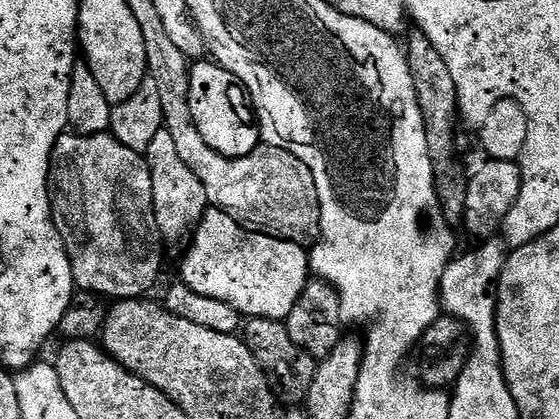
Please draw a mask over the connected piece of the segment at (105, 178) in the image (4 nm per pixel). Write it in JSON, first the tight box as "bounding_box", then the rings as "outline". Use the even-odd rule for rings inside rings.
{"bounding_box":[49,133,163,301],"outline":[[[66,133],[59,137],[59,141],[55,141],[49,166],[53,224],[69,254],[74,284],[80,290],[90,291],[91,294],[109,301],[148,296],[153,282],[161,275],[163,240],[155,221],[151,173],[144,154],[135,149],[127,149],[127,145],[120,143],[111,133]]]}

